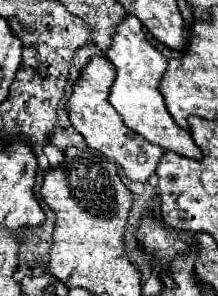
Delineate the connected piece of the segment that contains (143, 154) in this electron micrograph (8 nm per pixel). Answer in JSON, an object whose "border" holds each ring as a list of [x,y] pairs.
{"border":[[[92,57],[82,67],[80,77],[76,79],[76,83],[72,87],[72,95],[66,101],[66,111],[68,111],[70,123],[78,133],[82,133],[82,137],[86,139],[86,143],[92,149],[102,151],[106,157],[114,159],[124,169],[128,179],[148,181],[148,177],[156,171],[156,165],[162,159],[164,149],[148,143],[144,137],[136,137],[136,133],[124,125],[124,121],[116,113],[116,109],[112,109],[108,105],[108,91],[110,91],[112,81],[114,81],[112,63],[108,63],[106,57]]]}

